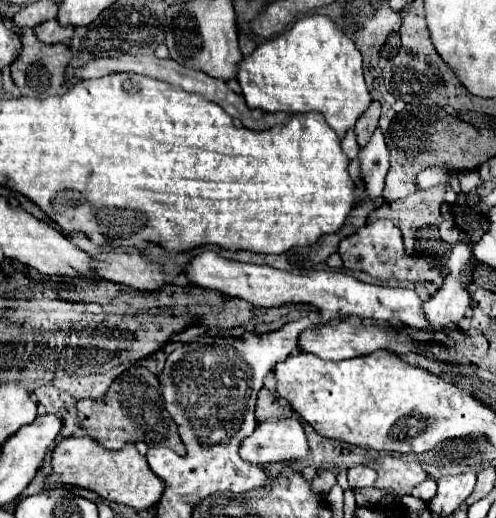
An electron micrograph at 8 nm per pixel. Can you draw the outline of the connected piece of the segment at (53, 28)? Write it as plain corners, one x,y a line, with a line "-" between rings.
52,19
52,21
42,23
34,31
36,31
38,39
44,41
44,43
68,43
72,39
74,27
64,27
56,19

